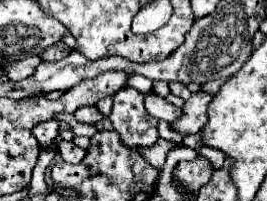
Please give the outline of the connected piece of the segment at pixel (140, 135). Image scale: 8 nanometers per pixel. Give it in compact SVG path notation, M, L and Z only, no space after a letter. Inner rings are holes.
M123 87L123 91L115 93L109 121L113 123L115 131L121 133L121 139L127 147L151 147L159 139L159 119L145 111L143 93L133 87Z

